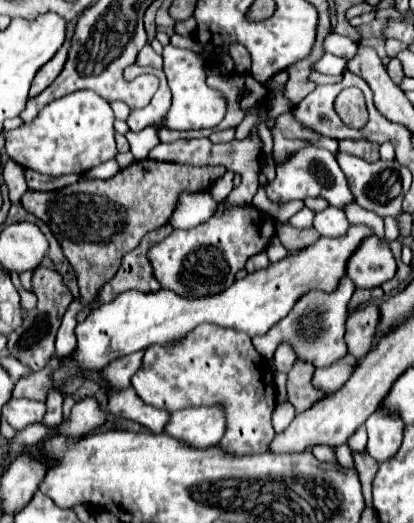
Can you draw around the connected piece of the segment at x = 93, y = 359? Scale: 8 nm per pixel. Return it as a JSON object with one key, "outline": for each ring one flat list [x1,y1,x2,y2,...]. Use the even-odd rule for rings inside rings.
{"outline":[[356,224,350,226,348,232,340,238,318,238,318,242,314,242,312,246,304,248,300,254,290,254,288,258,270,264,262,270,256,270,252,274,248,274,242,280,236,280,230,288,226,288,222,294,210,296,210,298,182,298,174,292,168,290,158,290,154,294,144,294,138,290,128,290,124,294,120,294,114,302,110,304,102,304,100,308,94,308,92,314,76,326,76,338,78,338,78,348,74,352,74,356,60,360,62,368,54,374,54,384,62,384,66,378,74,376,76,372,84,372,84,370,102,370,106,368,112,360,128,356,132,352,138,350,146,350,152,344,174,344,176,340,184,338,190,330,194,330,198,324,210,322,210,324,218,324,224,328,232,328,238,332,246,332,248,336,258,336,258,334,266,334,274,324,278,324,278,320,286,318,290,314,290,308,294,308,294,304,308,292,312,290,320,290,320,292,334,292,334,288,338,288,340,280,346,276,346,260,350,260,350,256,358,250,358,246,362,244,362,240,366,240,366,236,372,236,372,228,364,226,364,224]]}

